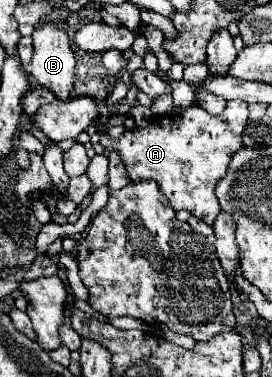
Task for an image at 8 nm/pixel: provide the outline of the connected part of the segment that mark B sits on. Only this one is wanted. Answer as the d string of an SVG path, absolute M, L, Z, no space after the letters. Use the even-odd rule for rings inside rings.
M39 22L33 32L33 60L29 64L29 74L31 78L53 92L59 100L69 100L73 92L73 76L75 76L75 54L69 42L69 36L57 28L53 22Z

